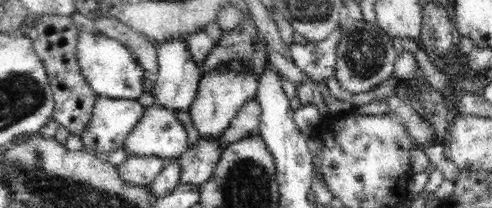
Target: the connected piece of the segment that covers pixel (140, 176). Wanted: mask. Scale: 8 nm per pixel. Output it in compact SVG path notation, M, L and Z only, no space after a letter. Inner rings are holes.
M130 156L118 166L123 181L137 185L149 185L163 170L166 160L160 156Z

